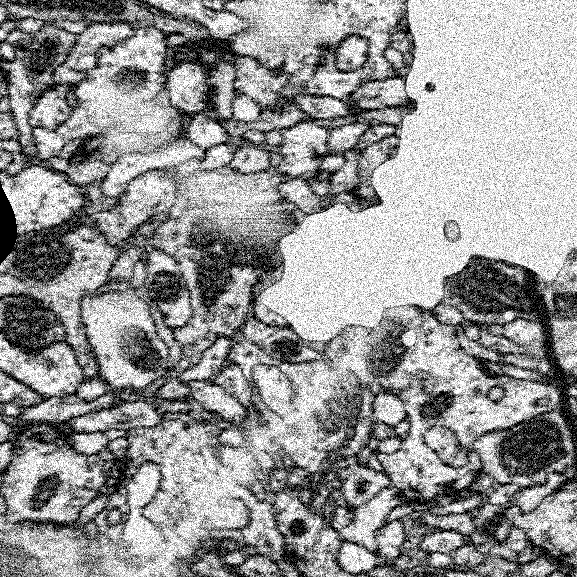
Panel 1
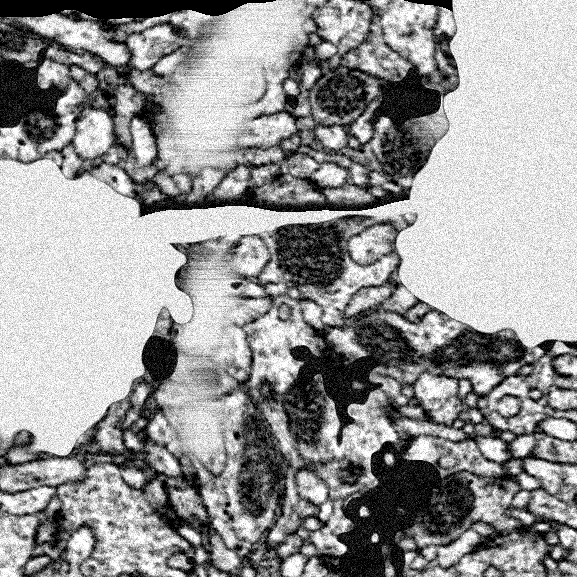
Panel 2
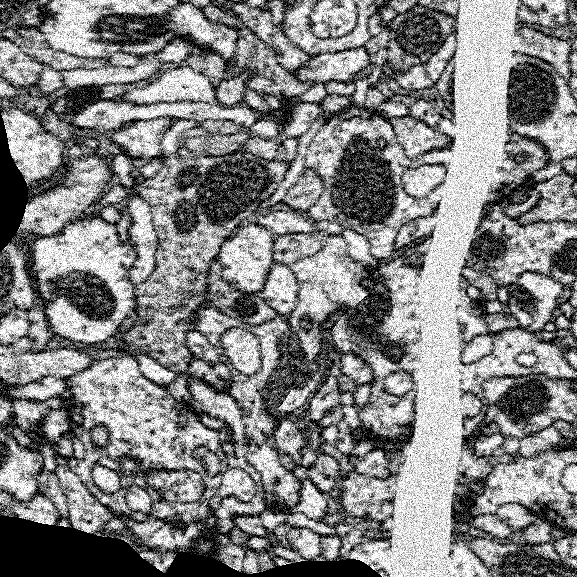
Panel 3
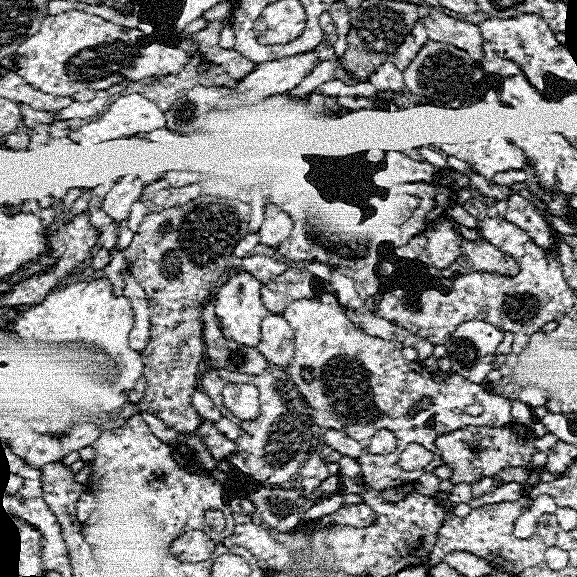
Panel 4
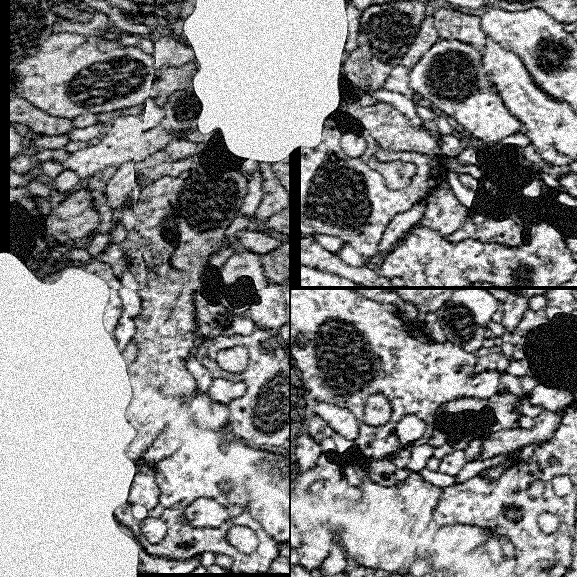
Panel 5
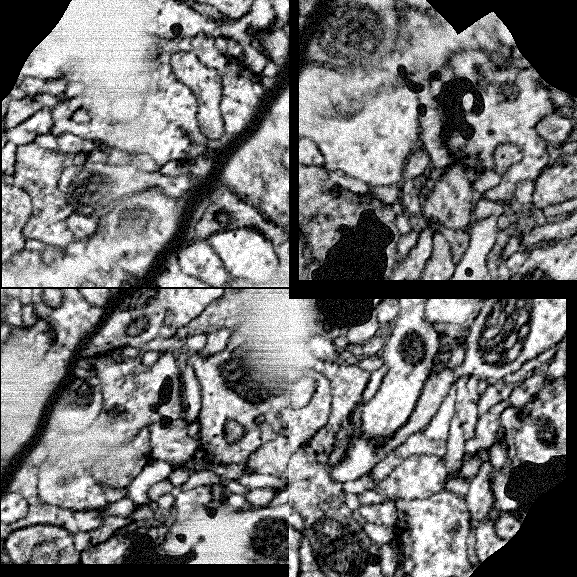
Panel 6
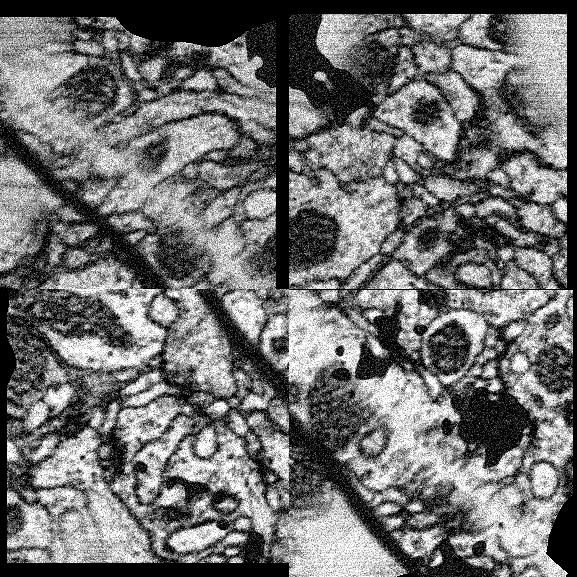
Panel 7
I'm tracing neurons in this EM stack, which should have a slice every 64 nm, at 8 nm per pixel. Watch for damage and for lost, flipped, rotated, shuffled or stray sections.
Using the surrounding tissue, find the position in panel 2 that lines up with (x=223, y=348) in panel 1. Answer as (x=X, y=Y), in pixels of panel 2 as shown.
(x=146, y=387)

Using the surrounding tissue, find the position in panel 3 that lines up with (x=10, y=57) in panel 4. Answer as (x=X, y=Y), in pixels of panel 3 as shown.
(x=34, y=12)

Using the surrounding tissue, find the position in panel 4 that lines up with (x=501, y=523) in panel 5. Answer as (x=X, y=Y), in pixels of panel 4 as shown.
(x=509, y=558)

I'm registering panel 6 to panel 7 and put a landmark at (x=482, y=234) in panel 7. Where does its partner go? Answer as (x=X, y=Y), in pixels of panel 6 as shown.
(x=138, y=496)

